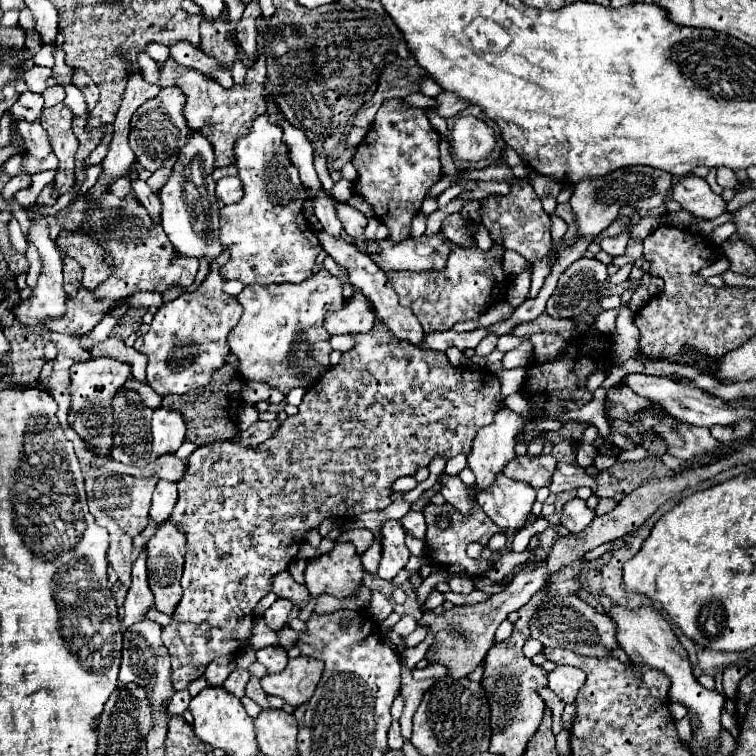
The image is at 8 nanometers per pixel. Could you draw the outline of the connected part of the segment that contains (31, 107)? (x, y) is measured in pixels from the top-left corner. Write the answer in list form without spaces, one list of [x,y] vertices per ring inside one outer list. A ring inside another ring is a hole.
[[[25,91],[9,109],[17,119],[27,119],[27,121],[35,121],[39,119],[41,111],[43,111],[43,97],[31,91]]]

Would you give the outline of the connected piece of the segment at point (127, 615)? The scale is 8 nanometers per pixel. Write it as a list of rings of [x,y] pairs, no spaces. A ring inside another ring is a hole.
[[[143,551],[139,559],[133,565],[133,577],[131,577],[131,587],[123,603],[123,627],[129,629],[131,625],[139,623],[141,619],[147,617],[149,609],[155,607],[149,583],[147,583],[147,567],[145,567],[147,553]]]

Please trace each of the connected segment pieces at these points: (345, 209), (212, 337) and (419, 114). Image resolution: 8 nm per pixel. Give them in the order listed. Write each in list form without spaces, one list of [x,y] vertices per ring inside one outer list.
[[[335,201],[335,207],[337,207],[337,215],[339,215],[345,231],[349,233],[353,245],[365,247],[367,253],[375,253],[375,251],[379,253],[381,249],[375,243],[375,239],[367,239],[365,233],[363,233],[365,227],[367,227],[367,217],[363,213],[359,213],[357,209],[353,209],[353,207],[345,205],[345,203],[339,203],[339,201]]]
[[[227,251],[211,263],[211,271],[201,285],[191,293],[177,297],[159,307],[153,315],[149,331],[135,341],[135,349],[147,355],[147,383],[161,395],[183,395],[191,389],[201,389],[211,383],[213,373],[225,365],[229,347],[227,335],[241,317],[241,307],[235,297],[223,293],[219,269],[227,263]]]
[[[383,101],[373,125],[353,155],[353,167],[357,169],[353,191],[361,195],[375,211],[375,217],[387,225],[387,241],[401,243],[411,237],[413,217],[421,211],[421,203],[431,187],[441,179],[439,133],[433,129],[423,109],[393,109]]]

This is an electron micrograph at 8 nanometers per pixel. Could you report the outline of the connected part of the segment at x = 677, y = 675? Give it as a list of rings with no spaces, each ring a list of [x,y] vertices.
[[[615,605],[607,615],[617,625],[617,629],[615,629],[617,643],[623,647],[623,651],[629,655],[629,659],[633,663],[643,663],[643,665],[661,669],[661,671],[665,671],[669,675],[669,679],[671,679],[669,699],[683,703],[687,709],[691,709],[693,713],[699,715],[699,723],[693,725],[695,741],[703,749],[715,751],[717,749],[717,741],[719,741],[719,733],[721,733],[719,715],[721,715],[721,709],[725,707],[727,697],[717,693],[715,689],[711,691],[711,689],[705,689],[705,687],[701,687],[697,683],[697,679],[695,679],[695,675],[691,671],[689,655],[683,649],[683,645],[677,639],[677,635],[673,633],[671,625],[651,605],[641,605],[641,607],[635,607],[635,609],[629,609],[629,607],[623,607],[623,605]]]

